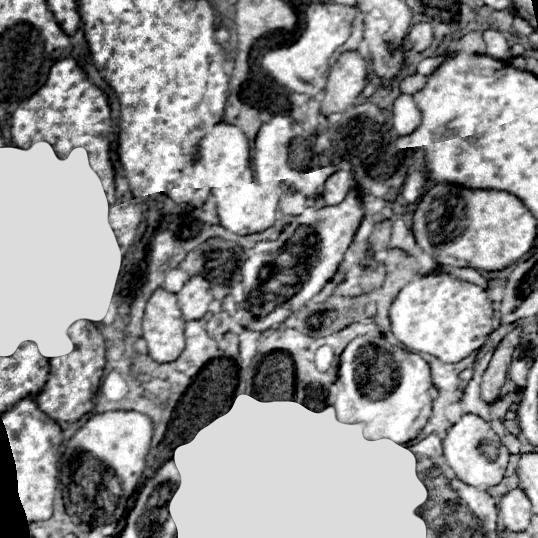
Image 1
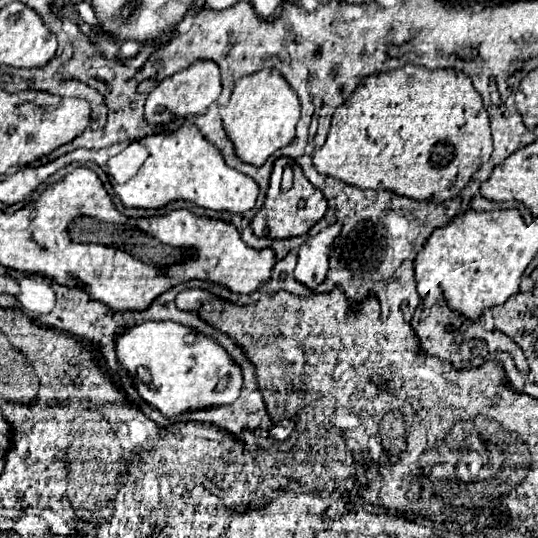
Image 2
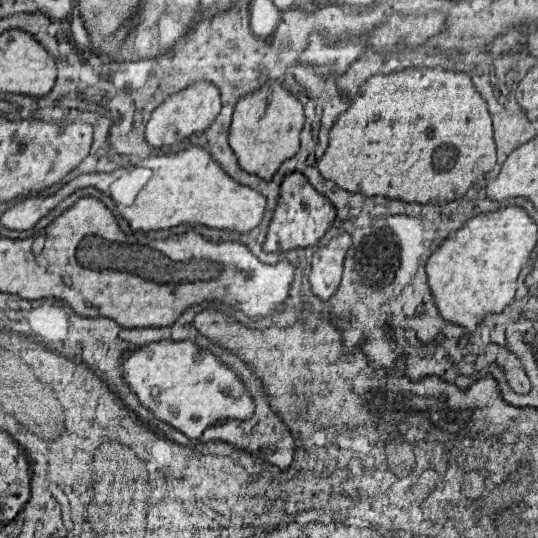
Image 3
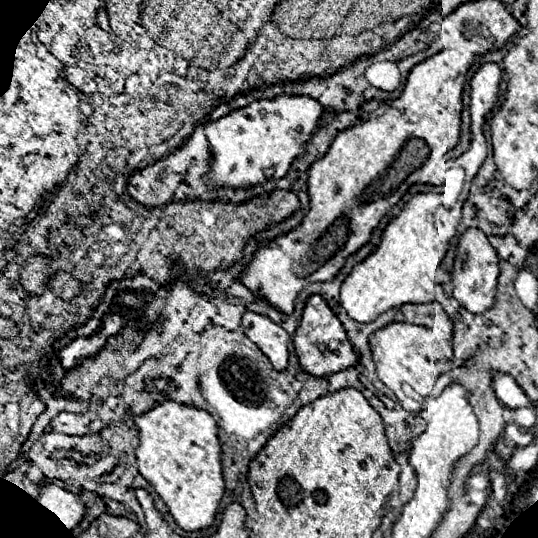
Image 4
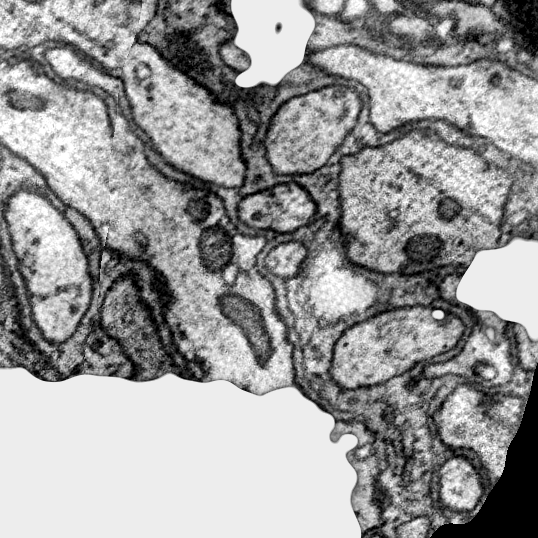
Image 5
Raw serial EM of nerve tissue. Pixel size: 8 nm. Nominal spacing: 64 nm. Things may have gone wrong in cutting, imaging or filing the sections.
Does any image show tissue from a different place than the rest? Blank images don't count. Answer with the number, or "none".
1

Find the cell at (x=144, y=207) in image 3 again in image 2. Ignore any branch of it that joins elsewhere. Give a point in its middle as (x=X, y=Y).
(x=181, y=166)

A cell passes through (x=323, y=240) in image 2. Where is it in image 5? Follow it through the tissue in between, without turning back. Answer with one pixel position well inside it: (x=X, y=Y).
(x=284, y=261)

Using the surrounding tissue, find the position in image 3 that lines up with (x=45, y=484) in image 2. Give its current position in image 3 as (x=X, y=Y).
(x=72, y=509)

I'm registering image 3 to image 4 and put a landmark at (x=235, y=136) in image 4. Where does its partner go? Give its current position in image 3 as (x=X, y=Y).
(x=182, y=409)

